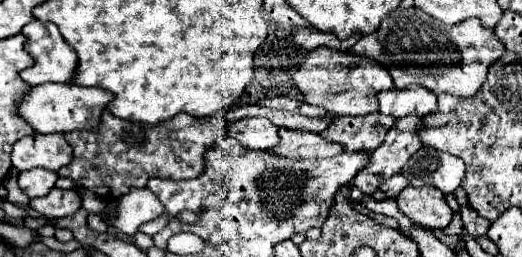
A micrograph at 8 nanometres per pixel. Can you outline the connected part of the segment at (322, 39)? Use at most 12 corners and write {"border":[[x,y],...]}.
{"border":[[305,30],[293,38],[305,50],[327,46],[349,50],[363,34],[335,40],[333,34]]}

